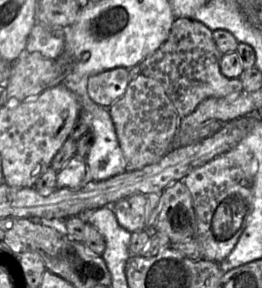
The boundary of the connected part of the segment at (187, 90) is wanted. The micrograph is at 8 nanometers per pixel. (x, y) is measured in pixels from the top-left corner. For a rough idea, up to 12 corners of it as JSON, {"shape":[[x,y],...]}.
{"shape":[[176,18],[139,65],[182,118],[244,90],[222,74],[213,31]]}

